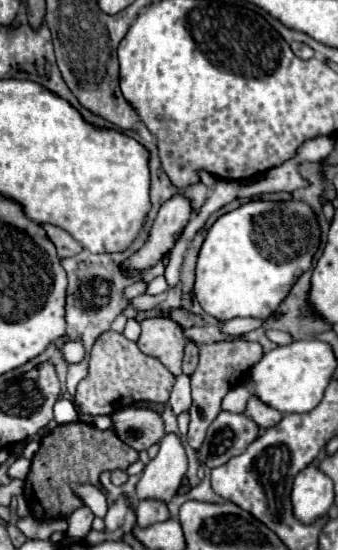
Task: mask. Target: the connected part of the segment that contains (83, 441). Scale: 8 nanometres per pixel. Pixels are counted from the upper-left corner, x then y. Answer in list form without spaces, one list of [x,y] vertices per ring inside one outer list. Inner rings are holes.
[[[73,422],[65,426],[57,426],[41,440],[41,448],[33,458],[31,472],[25,480],[25,498],[31,508],[31,514],[37,520],[53,520],[61,514],[71,514],[75,508],[83,506],[83,502],[73,494],[77,484],[99,484],[99,474],[103,470],[127,470],[133,462],[137,462],[137,450],[123,444],[115,432],[99,430],[93,424]]]

